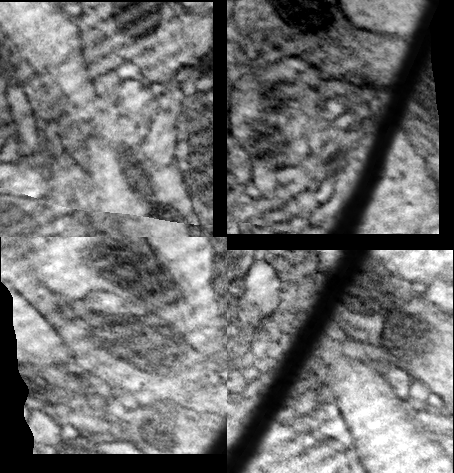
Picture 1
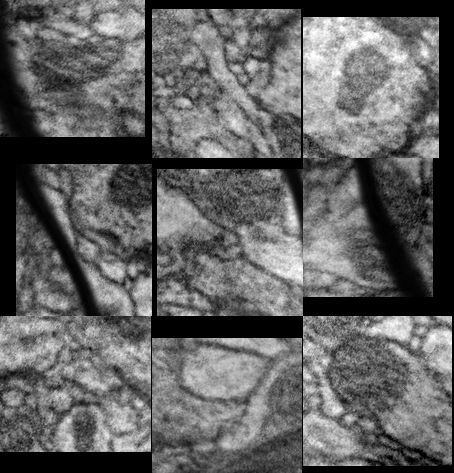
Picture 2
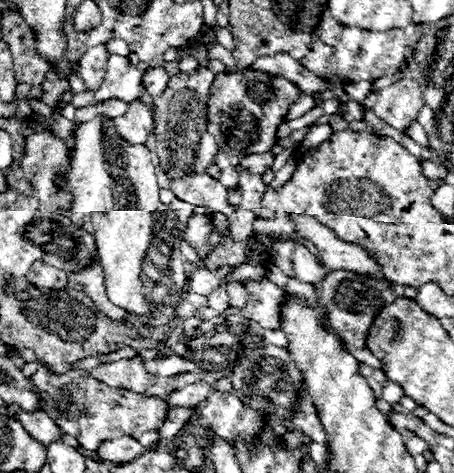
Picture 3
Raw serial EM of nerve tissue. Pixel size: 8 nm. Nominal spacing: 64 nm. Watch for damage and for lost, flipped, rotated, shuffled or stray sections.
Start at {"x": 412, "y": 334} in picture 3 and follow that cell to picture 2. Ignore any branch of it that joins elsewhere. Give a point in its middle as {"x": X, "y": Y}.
{"x": 382, "y": 380}

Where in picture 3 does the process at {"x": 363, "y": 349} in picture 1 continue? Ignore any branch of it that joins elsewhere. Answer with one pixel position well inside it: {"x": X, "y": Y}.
{"x": 367, "y": 356}

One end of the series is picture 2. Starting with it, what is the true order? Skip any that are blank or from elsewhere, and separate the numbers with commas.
2, 1, 3

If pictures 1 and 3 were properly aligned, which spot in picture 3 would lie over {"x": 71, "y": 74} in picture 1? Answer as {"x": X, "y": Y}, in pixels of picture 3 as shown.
{"x": 59, "y": 42}

